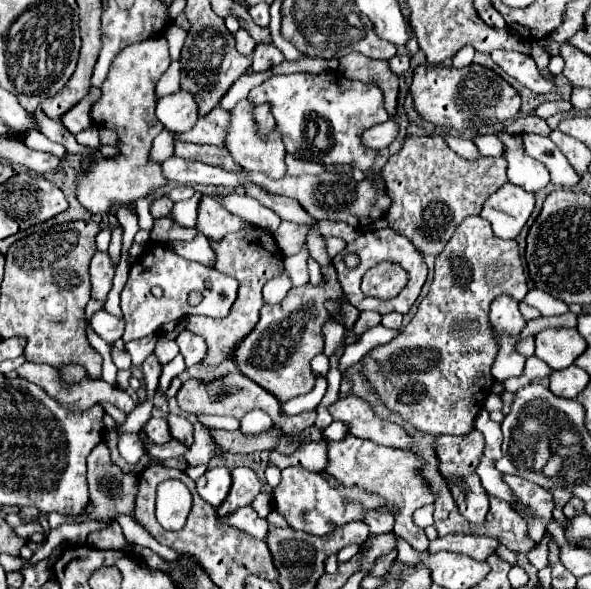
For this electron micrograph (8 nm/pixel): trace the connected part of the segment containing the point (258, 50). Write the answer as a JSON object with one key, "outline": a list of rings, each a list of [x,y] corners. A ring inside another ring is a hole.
{"outline":[[[265,42],[257,44],[251,56],[253,56],[253,72],[263,72],[283,62],[283,54],[273,44],[265,44]]]}

